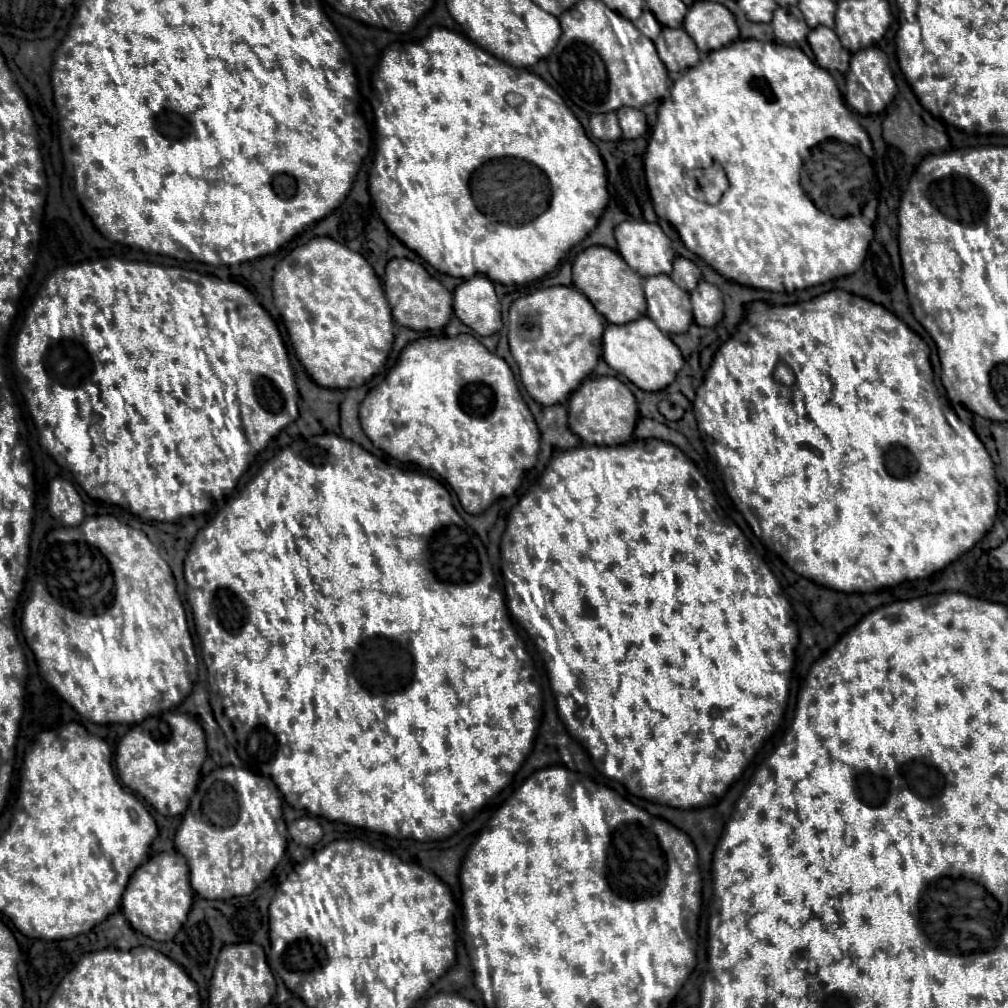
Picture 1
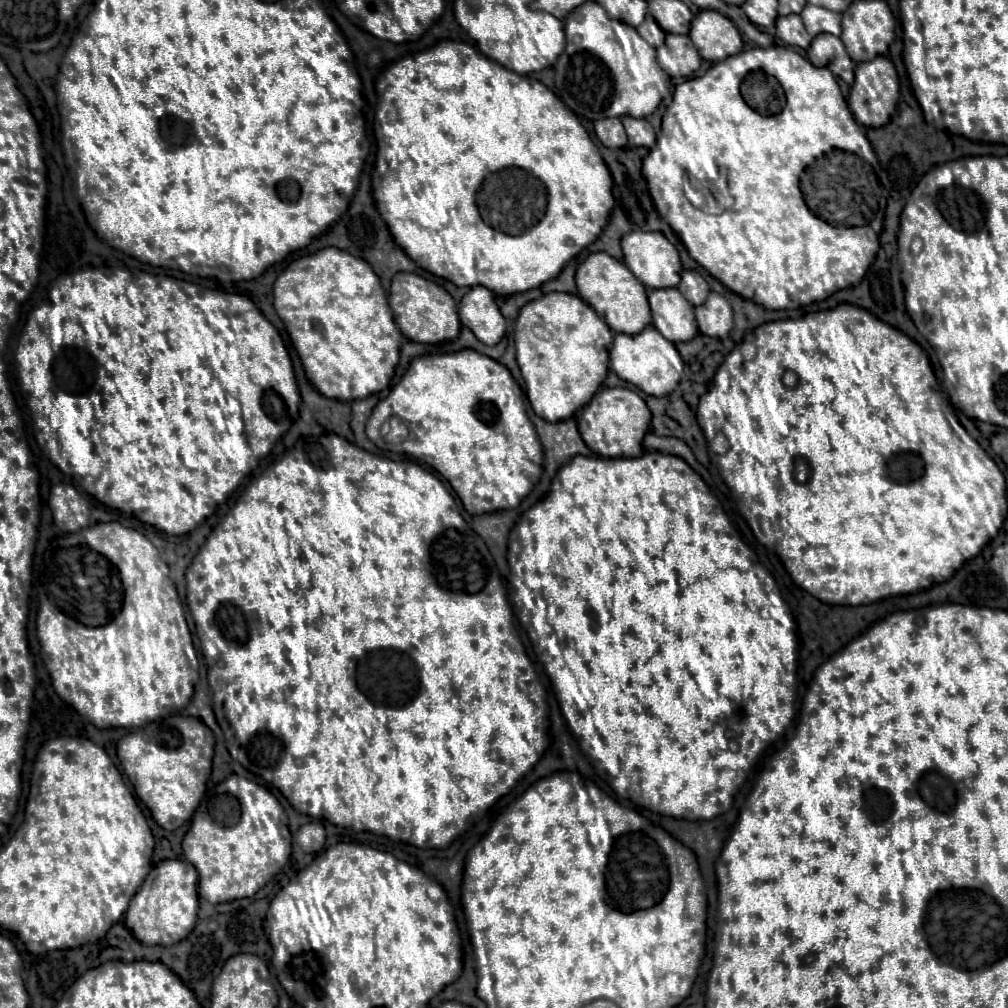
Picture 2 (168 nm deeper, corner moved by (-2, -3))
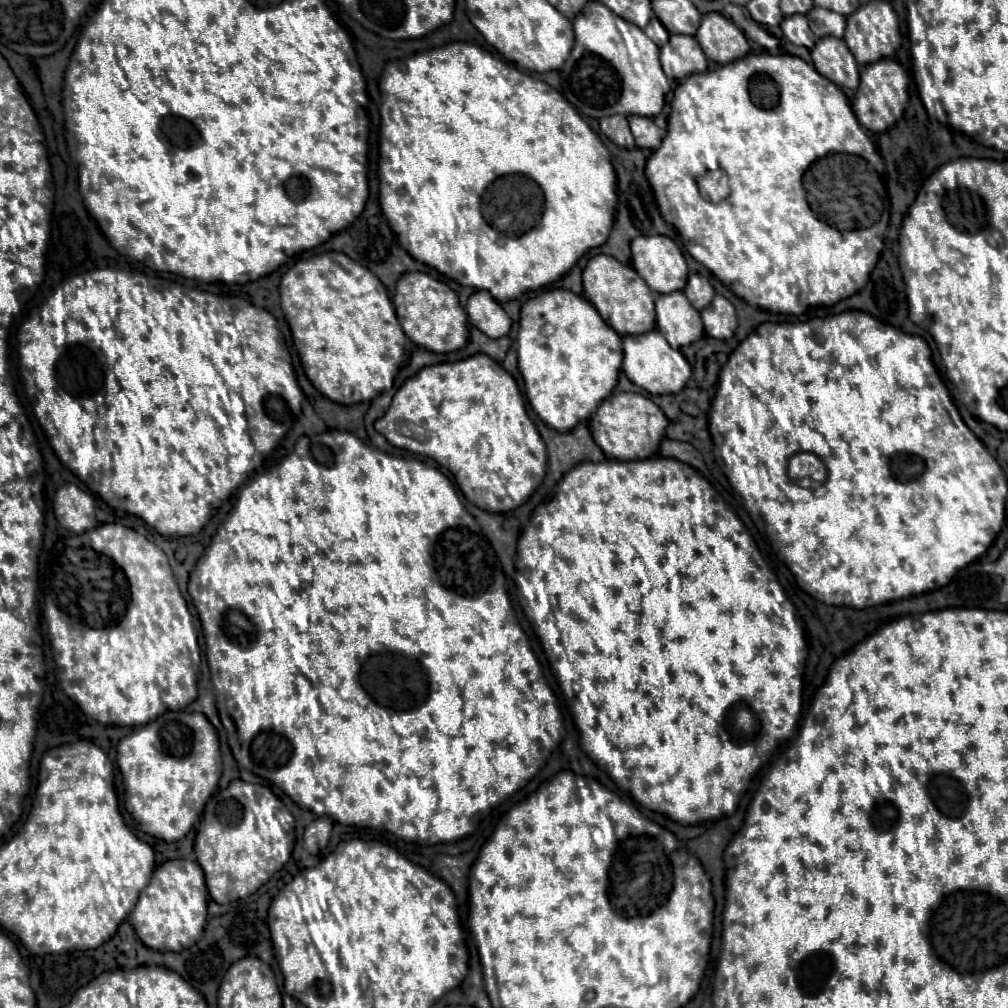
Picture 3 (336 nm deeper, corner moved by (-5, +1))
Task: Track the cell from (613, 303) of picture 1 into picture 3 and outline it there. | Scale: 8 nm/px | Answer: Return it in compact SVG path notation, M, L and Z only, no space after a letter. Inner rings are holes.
M597 254L593 256L583 270L583 296L599 310L601 318L619 334L645 334L655 328L655 306L653 292L649 286L635 274L633 266L621 264L613 256Z

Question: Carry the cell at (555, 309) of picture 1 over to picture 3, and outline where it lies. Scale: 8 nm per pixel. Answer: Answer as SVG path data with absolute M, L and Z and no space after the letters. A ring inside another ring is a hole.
M555 288L529 298L523 304L517 336L517 360L525 382L525 394L535 414L555 430L571 430L581 420L591 418L599 402L613 392L623 360L621 336L611 330L595 306L591 306L591 302L587 302L583 296L573 294L571 290Z

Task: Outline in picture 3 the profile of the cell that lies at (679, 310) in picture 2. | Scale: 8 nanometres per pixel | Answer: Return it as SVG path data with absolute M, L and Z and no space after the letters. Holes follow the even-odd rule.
M683 292L657 294L655 296L657 310L657 328L671 342L671 346L681 348L689 346L703 334L703 324L699 312L691 306Z

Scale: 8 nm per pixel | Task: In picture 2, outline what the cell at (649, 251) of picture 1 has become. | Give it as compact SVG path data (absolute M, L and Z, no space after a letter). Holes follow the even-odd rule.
M630 232L622 238L622 250L624 250L624 262L626 266L632 270L632 274L636 274L636 278L646 286L646 288L676 288L680 282L680 272L682 272L682 264L680 264L680 256L678 250L674 248L674 244L670 244L666 240L664 234L660 232Z

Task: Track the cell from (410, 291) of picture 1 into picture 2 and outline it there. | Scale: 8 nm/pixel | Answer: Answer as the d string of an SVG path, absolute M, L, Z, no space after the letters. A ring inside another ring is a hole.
M398 272L392 278L390 288L390 308L394 312L394 320L400 328L400 332L410 338L412 342L422 344L440 344L440 342L452 342L458 338L460 332L460 318L458 318L458 306L454 298L436 282L424 280L416 274Z

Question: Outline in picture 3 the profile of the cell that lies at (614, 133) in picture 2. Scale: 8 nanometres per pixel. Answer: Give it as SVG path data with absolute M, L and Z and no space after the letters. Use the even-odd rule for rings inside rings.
M613 114L613 116L607 116L607 118L601 118L599 120L599 126L601 126L601 132L617 146L623 146L623 148L635 148L635 138L627 126L627 116L621 116L621 114Z

